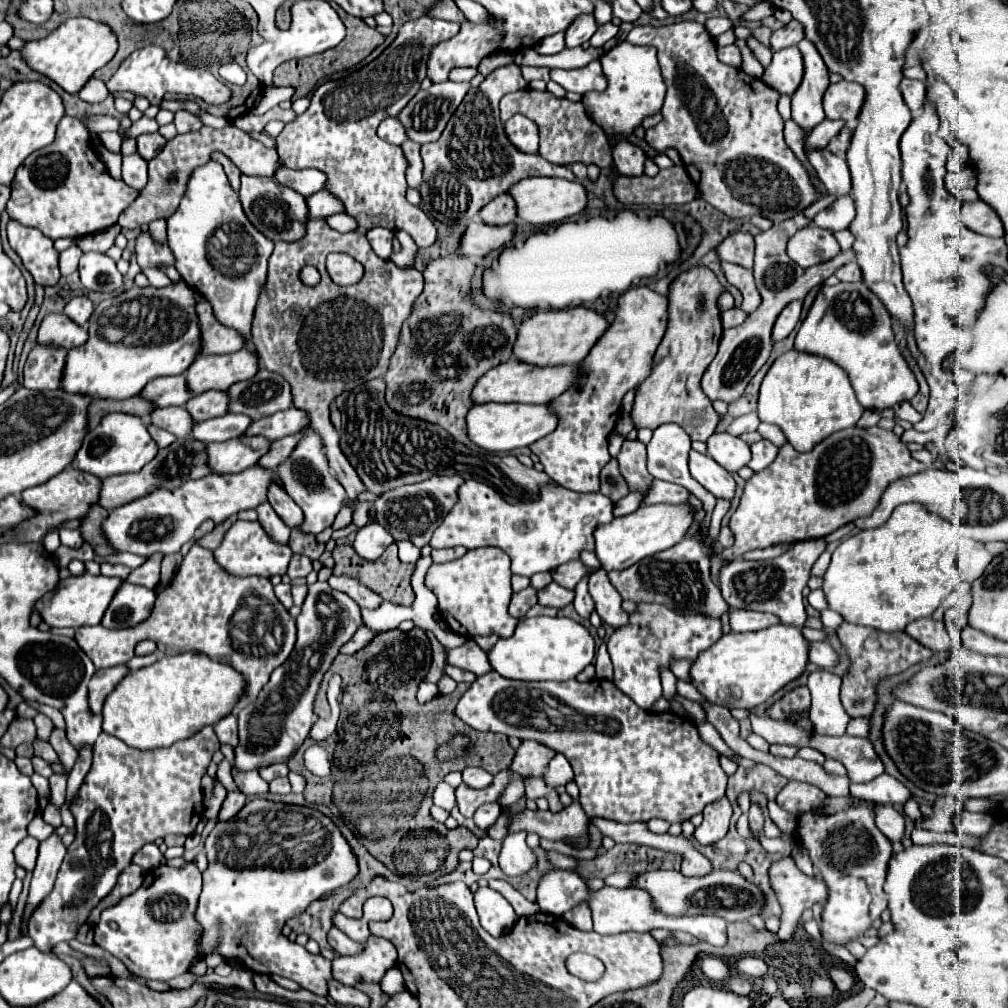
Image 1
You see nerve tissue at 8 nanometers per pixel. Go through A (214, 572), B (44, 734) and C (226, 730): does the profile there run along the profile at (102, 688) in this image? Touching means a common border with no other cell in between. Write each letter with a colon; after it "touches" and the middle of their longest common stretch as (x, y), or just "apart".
A: touches (110, 666)
B: apart
C: apart

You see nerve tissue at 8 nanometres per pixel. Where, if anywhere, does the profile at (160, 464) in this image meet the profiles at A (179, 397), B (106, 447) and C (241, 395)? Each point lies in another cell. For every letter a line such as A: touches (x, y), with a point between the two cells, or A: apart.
A: apart
B: touches (133, 472)
C: apart

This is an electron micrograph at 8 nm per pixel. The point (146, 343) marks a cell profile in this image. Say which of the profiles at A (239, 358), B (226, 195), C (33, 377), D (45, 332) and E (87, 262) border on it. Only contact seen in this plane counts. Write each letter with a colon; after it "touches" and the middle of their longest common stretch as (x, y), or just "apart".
A: touches (192, 363)
B: touches (188, 286)
C: touches (63, 370)
D: touches (84, 343)
E: touches (115, 294)

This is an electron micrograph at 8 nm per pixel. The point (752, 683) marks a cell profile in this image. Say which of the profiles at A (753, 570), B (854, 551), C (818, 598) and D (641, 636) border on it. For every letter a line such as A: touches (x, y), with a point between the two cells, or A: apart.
A: touches (790, 624)
B: apart
C: apart
D: touches (707, 648)

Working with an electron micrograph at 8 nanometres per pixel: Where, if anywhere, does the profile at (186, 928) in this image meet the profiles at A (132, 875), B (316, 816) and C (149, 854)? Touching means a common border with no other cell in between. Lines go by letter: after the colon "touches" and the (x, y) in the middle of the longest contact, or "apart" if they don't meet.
A: touches (134, 891)
B: touches (196, 917)
C: touches (156, 867)

